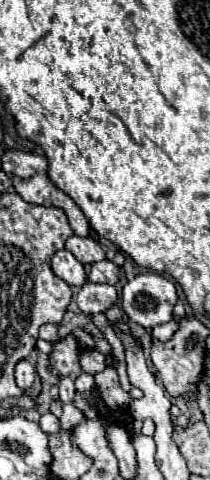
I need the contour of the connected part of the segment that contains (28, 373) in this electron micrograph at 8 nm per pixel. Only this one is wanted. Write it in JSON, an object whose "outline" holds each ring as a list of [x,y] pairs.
{"outline":[[[20,361],[16,365],[16,385],[22,389],[22,391],[28,391],[34,383],[34,377],[36,377],[36,369],[34,365],[30,365],[28,361]]]}

